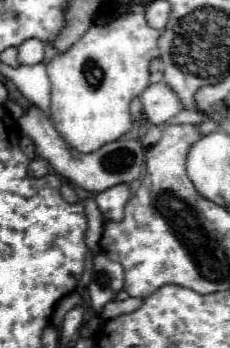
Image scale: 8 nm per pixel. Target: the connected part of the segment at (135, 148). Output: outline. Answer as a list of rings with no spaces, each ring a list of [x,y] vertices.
[[[32,106],[20,120],[20,130],[30,136],[34,140],[36,146],[36,154],[44,160],[48,160],[48,164],[62,176],[68,178],[72,184],[78,184],[80,188],[88,190],[88,192],[100,192],[100,190],[108,190],[108,186],[116,186],[116,182],[132,182],[140,176],[142,164],[144,164],[144,156],[146,156],[146,148],[142,146],[140,140],[116,140],[110,144],[104,144],[102,148],[98,148],[96,152],[90,154],[80,154],[74,148],[70,148],[60,134],[56,132],[56,128],[52,126],[52,122],[36,108]]]

